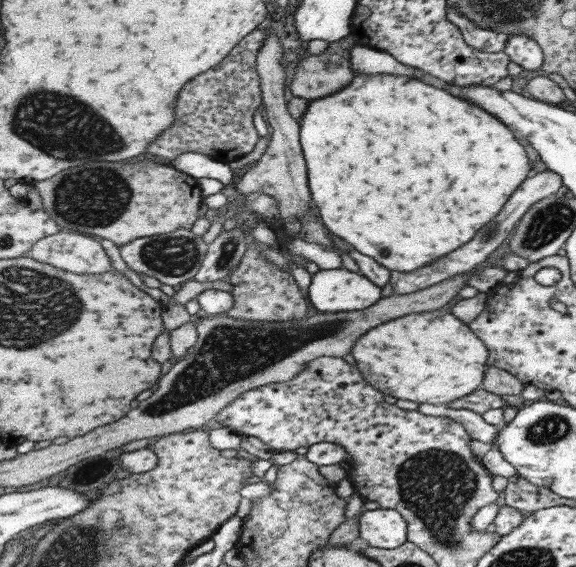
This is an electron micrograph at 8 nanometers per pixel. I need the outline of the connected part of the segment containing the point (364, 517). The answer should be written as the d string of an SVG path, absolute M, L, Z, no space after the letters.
M397 509L366 510L361 515L360 538L374 548L396 549L408 542L408 522Z

